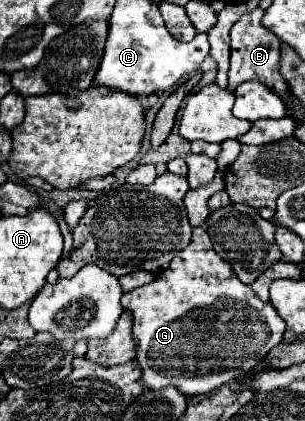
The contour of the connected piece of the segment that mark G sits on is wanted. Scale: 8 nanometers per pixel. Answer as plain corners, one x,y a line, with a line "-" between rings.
196,227
194,233
192,233
192,241
186,249
182,249
168,265
166,271
158,273
156,279
150,283
150,285
144,285
144,287
138,287
136,291
130,291
130,293
124,293
122,297
122,307
126,311
132,311
132,317
134,317
134,329
132,329
132,335
134,335
134,341
136,341
136,349
138,349
138,355
136,355
136,361
140,363
142,367
142,383
146,383
150,389
160,389
160,387
166,387
166,385
174,385
178,387
184,395
200,395
200,393
208,393
208,391
214,391
216,387
236,379
236,375
244,375
248,373
252,367
256,367
256,363
260,363
272,347
276,347
280,341
282,341
282,335
286,331
286,323
280,319
280,315
276,313
276,309
272,307
272,303
262,303
258,299
258,295
252,291
250,285
244,285
236,273
232,271
230,263
220,259
214,249
212,249
212,241
208,239
208,233
202,229
202,227

